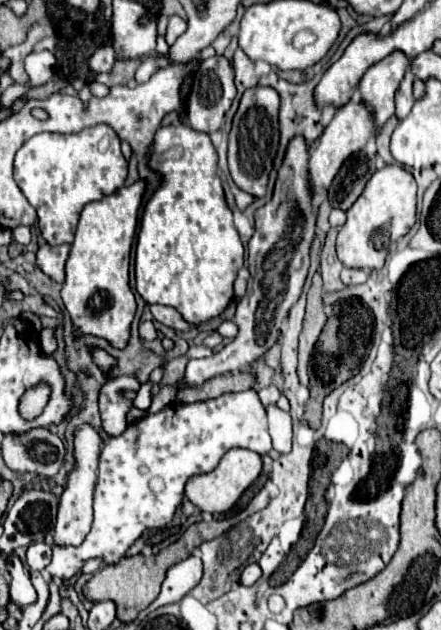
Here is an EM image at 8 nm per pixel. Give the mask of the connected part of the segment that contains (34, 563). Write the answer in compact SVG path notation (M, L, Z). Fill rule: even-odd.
M33 543L27 549L27 563L31 571L41 571L43 567L49 565L51 559L51 547L47 543Z

